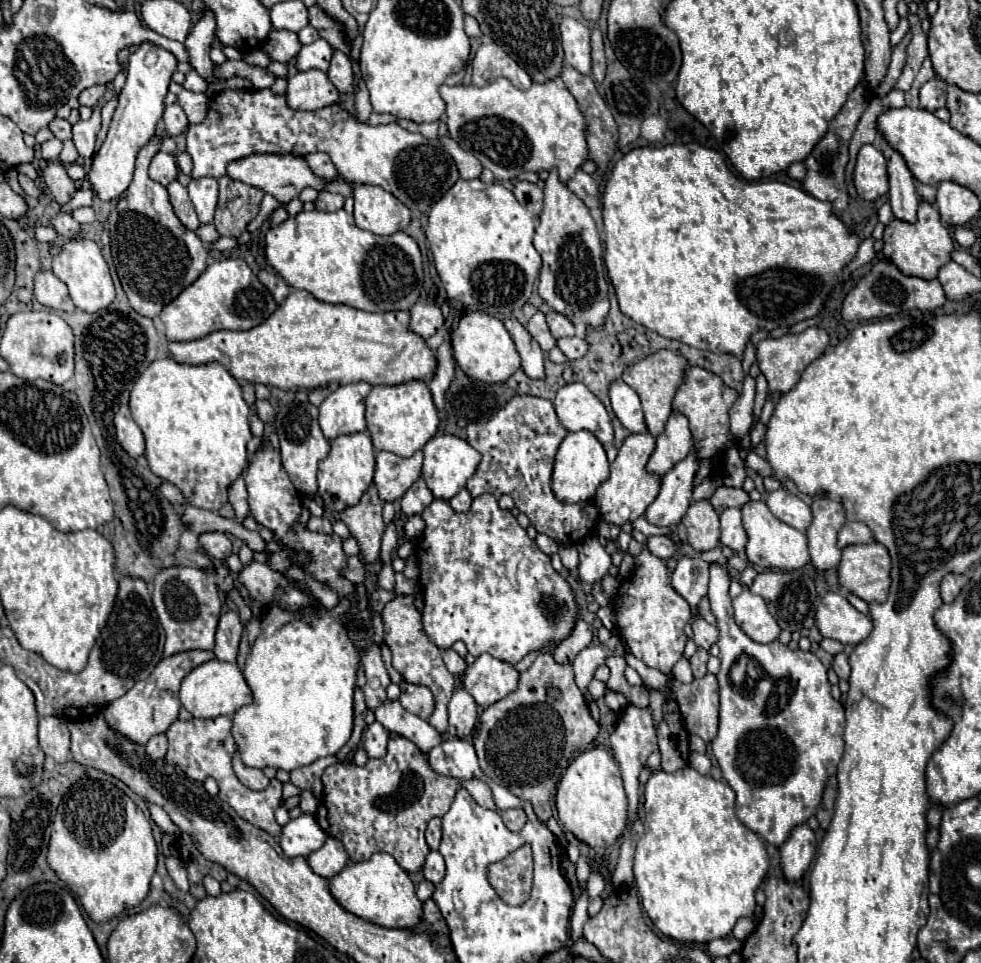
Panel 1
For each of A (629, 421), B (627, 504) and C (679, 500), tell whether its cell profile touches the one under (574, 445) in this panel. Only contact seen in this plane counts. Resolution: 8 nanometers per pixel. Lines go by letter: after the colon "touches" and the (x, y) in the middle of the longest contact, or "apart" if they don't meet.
A: apart
B: touches (603, 482)
C: apart

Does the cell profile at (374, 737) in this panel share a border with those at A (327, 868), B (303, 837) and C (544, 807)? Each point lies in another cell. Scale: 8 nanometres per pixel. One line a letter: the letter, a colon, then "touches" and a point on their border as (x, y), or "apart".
A: apart
B: apart
C: apart

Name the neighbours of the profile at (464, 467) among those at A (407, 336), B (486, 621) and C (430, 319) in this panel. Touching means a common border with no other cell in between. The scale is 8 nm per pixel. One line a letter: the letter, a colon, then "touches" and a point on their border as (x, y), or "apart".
A: apart
B: touches (441, 498)
C: apart

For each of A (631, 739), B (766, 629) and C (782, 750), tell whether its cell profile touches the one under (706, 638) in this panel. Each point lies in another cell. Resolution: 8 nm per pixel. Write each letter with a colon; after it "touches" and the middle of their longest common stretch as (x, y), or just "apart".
A: apart
B: apart
C: touches (718, 633)

